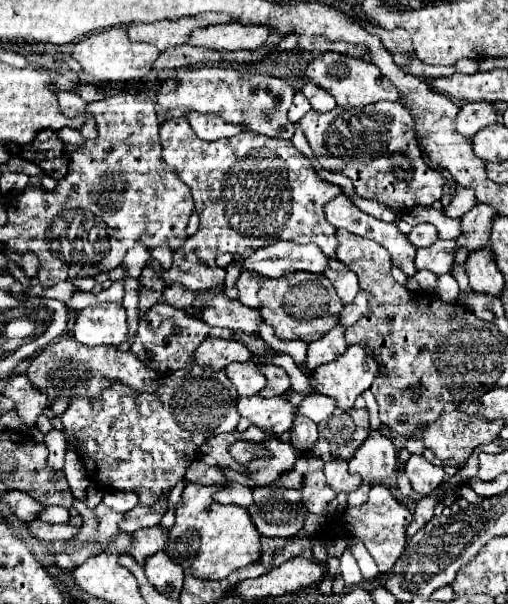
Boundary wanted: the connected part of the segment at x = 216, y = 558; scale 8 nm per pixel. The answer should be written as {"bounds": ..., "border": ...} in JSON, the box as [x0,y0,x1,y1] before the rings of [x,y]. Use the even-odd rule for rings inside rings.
{"bounds":[167,484,261,580],"border":[[[187,484],[181,502],[175,506],[175,524],[169,532],[167,556],[189,568],[195,578],[203,580],[223,580],[233,570],[253,564],[261,558],[259,554],[259,532],[253,528],[249,514],[241,506],[223,506],[211,500],[211,496],[221,490],[221,486],[201,486]]]}

